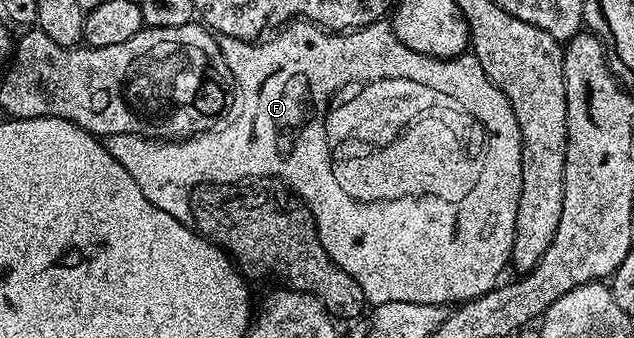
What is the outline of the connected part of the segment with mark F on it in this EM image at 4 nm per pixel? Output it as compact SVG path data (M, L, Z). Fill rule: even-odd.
M292 21L282 29L276 30L270 37L264 38L262 41L248 41L245 39L234 39L228 35L219 39L219 48L225 57L225 65L229 65L231 75L235 78L235 86L233 88L233 98L231 101L231 109L225 116L225 121L211 128L209 131L203 131L200 135L194 135L182 141L168 141L166 139L146 139L144 135L130 135L129 133L121 133L120 135L106 136L105 146L107 151L121 165L125 165L125 173L129 173L129 177L133 177L133 181L137 181L137 189L141 189L141 193L145 193L145 197L149 197L149 201L153 205L157 205L157 209L165 209L165 213L169 213L169 217L177 217L177 221L190 224L191 218L191 192L196 187L204 183L241 183L250 180L252 177L270 177L280 179L282 183L287 184L313 213L315 224L317 225L317 233L321 237L321 245L325 249L325 253L331 258L331 261L341 269L345 269L345 273L349 273L349 277L353 277L353 281L357 281L357 285L361 285L361 293L365 293L368 304L388 303L389 301L413 301L414 303L428 303L429 305L458 305L468 303L470 299L481 297L485 293L489 293L500 282L499 274L503 270L508 270L511 261L511 250L513 249L513 237L515 236L515 226L517 225L517 205L521 197L521 149L523 148L523 138L521 137L521 129L517 125L517 117L513 113L513 109L509 105L509 101L505 97L505 93L501 93L493 85L493 81L485 73L485 69L481 69L481 61L477 61L477 57L473 53L464 53L458 55L456 59L434 59L428 55L421 53L413 53L413 49L409 49L405 45L401 45L401 41L397 41L395 32L391 30L390 22L380 21L371 23L368 27L361 27L357 31L345 31L342 33L332 33L324 28L318 27L315 23L306 21ZM421 85L429 89L431 93L431 101L427 101L425 109L431 109L429 115L433 117L445 117L445 119L453 119L453 123L461 123L465 121L467 131L457 135L463 139L471 137L471 129L475 125L483 121L487 121L487 143L469 143L469 145L429 145L429 143L421 143ZM419 195L440 195L443 199L419 199Z

